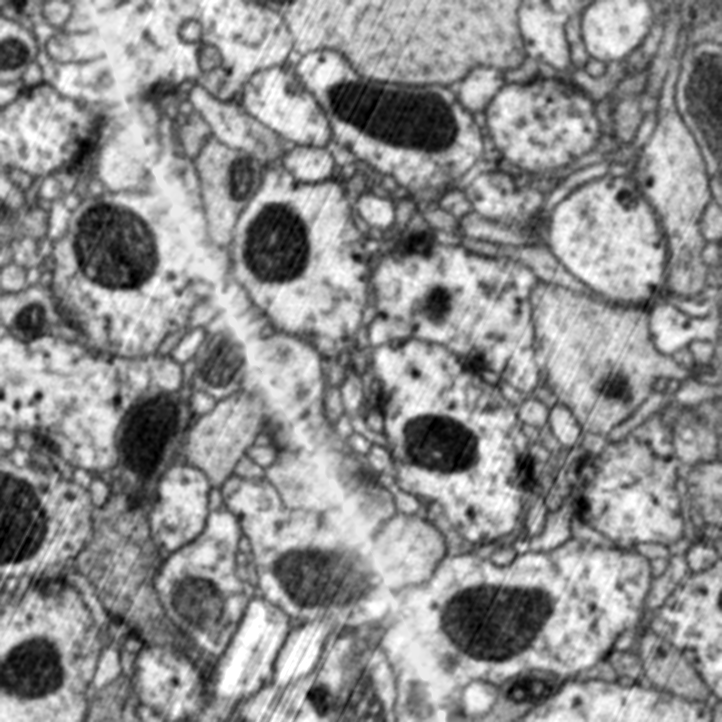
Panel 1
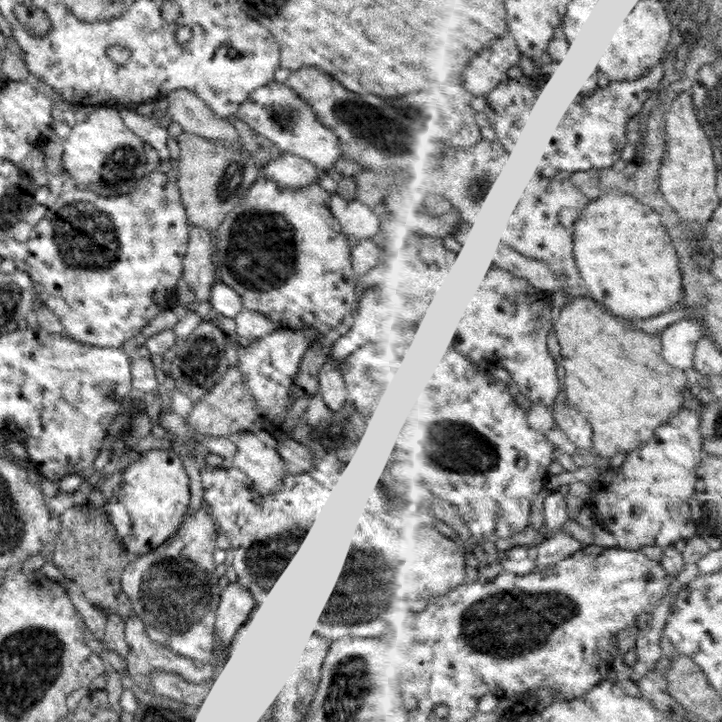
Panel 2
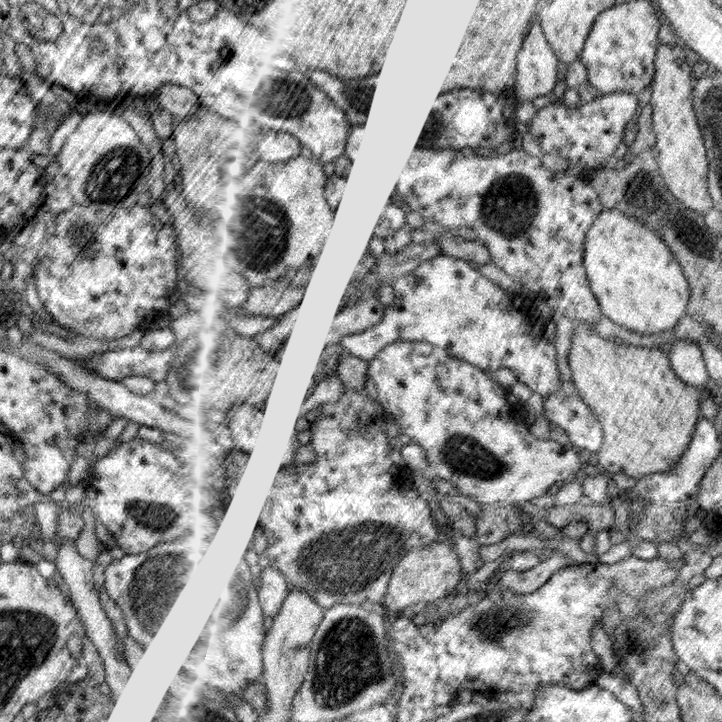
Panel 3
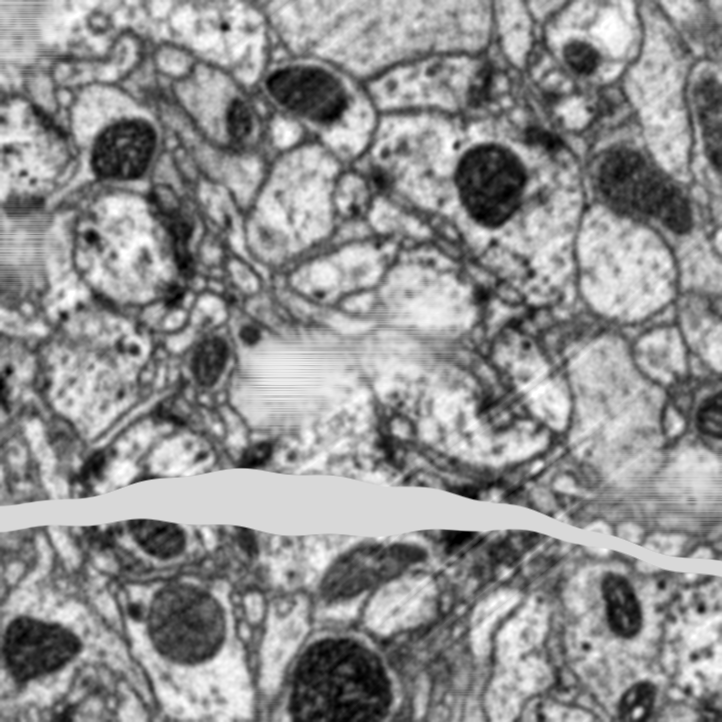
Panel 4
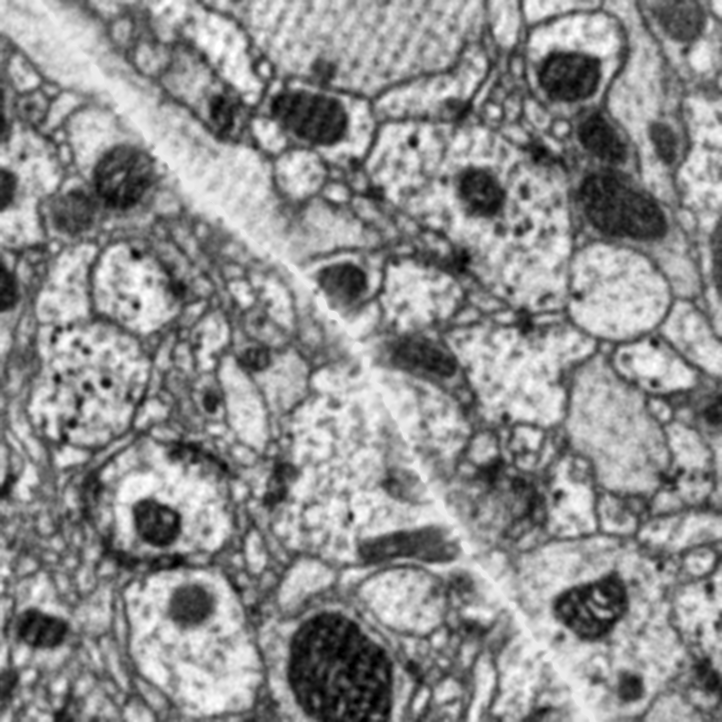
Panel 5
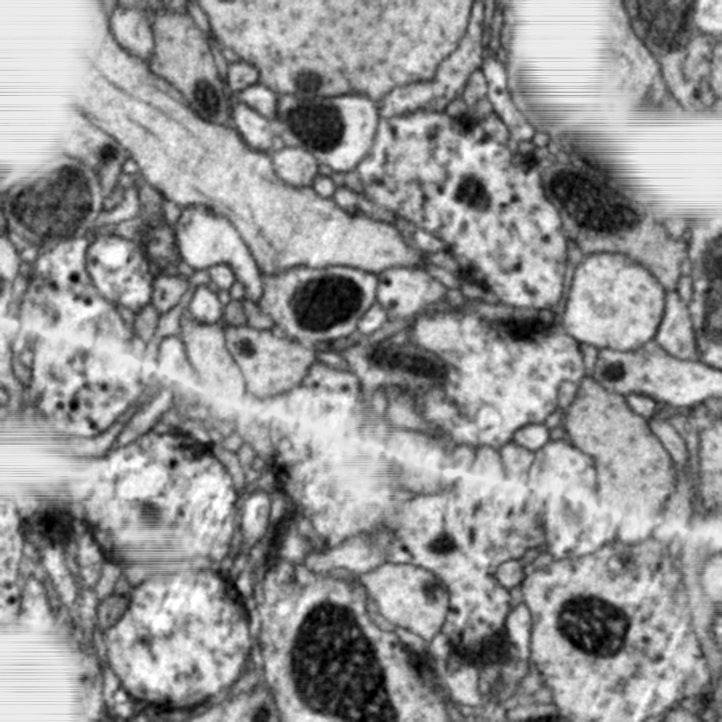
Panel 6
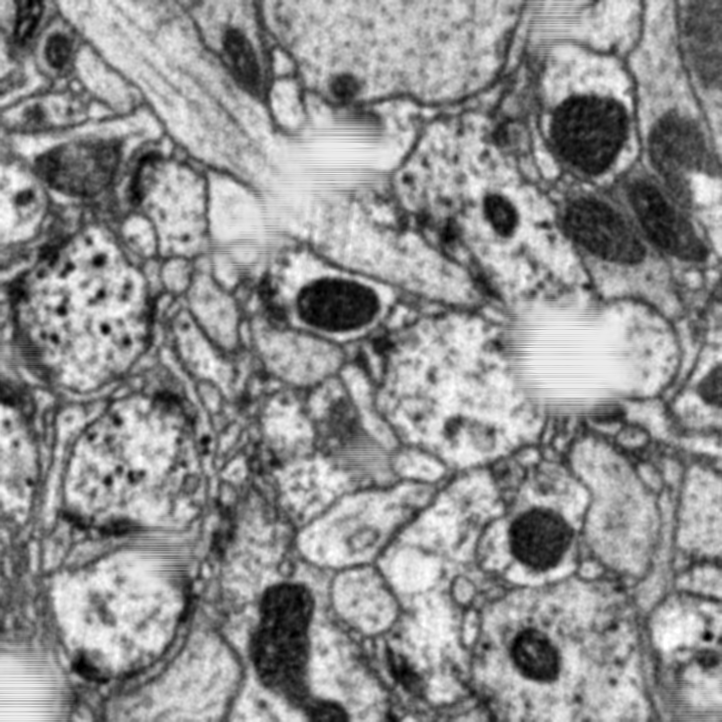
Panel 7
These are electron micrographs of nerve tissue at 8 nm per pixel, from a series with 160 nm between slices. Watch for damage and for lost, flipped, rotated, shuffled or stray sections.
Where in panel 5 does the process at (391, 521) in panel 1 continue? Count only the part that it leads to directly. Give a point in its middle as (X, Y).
(409, 600)

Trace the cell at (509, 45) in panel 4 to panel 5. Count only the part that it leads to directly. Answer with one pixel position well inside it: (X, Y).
(504, 17)

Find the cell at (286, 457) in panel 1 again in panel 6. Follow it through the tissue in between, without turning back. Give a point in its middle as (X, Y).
(206, 344)

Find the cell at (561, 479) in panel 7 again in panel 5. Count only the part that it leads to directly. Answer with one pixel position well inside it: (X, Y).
(570, 505)

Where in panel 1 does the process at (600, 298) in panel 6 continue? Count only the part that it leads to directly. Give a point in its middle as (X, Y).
(606, 233)

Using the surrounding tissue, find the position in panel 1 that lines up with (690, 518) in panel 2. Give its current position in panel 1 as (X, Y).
(671, 512)

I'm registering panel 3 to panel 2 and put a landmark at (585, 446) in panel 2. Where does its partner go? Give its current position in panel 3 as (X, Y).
(601, 454)

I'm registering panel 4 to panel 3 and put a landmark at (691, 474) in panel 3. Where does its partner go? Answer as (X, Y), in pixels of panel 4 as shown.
(658, 463)

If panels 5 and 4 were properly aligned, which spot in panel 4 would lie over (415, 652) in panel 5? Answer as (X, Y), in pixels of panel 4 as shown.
(408, 657)

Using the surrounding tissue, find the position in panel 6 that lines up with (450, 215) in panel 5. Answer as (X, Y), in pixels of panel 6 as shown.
(447, 219)

